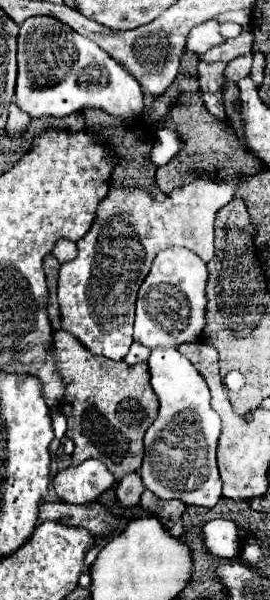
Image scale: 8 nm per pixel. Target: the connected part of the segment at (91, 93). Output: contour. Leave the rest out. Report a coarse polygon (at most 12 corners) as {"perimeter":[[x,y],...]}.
{"perimeter":[[50,16],[18,34],[32,118],[144,110],[108,52]]}

